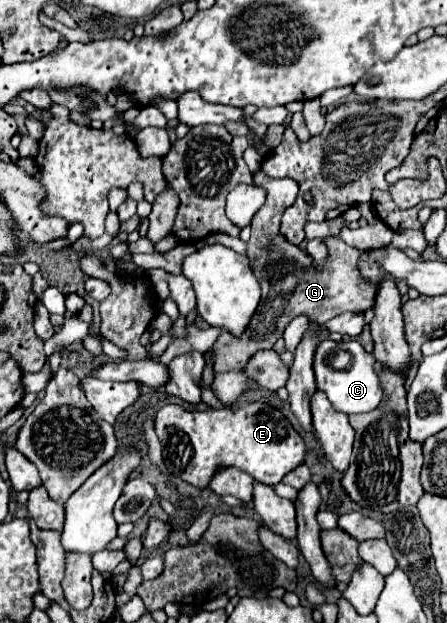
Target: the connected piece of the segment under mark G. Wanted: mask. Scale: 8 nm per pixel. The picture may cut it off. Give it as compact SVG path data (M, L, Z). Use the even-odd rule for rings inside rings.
M261 168L253 174L255 186L265 188L267 192L265 204L259 208L259 212L253 216L251 224L251 238L247 242L247 256L251 260L253 274L257 276L263 296L261 304L251 318L251 324L247 332L241 336L241 340L235 340L227 334L219 334L213 348L213 370L215 372L225 372L231 368L245 368L249 358L259 352L273 348L273 344L283 336L285 326L295 318L295 316L309 316L317 320L319 324L325 324L327 320L343 314L343 312L365 312L375 304L375 290L369 284L363 284L359 280L359 270L355 270L355 264L359 260L357 248L345 244L343 240L337 238L327 238L325 244L329 248L329 258L327 264L323 266L321 272L315 270L313 258L303 252L299 246L293 246L283 238L280 233L280 221L283 212L291 206L298 195L299 188L293 180L287 178L269 178L267 174L261 172Z

